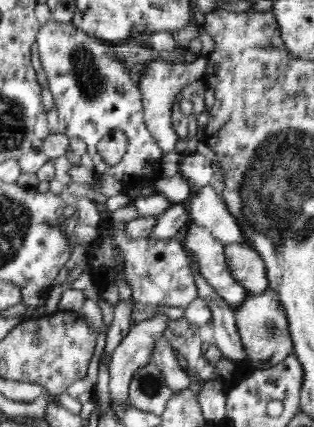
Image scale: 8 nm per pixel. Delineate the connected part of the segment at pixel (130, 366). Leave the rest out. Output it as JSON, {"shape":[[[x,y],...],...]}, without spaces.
{"shape":[[[157,312],[155,317],[151,320],[143,320],[141,323],[137,323],[132,326],[129,334],[121,340],[121,344],[115,348],[115,352],[111,354],[109,363],[109,394],[111,401],[121,401],[123,403],[123,411],[129,408],[129,384],[133,374],[143,368],[146,364],[149,364],[153,354],[153,348],[155,344],[165,338],[165,330],[171,322],[165,314],[160,314]]]}

